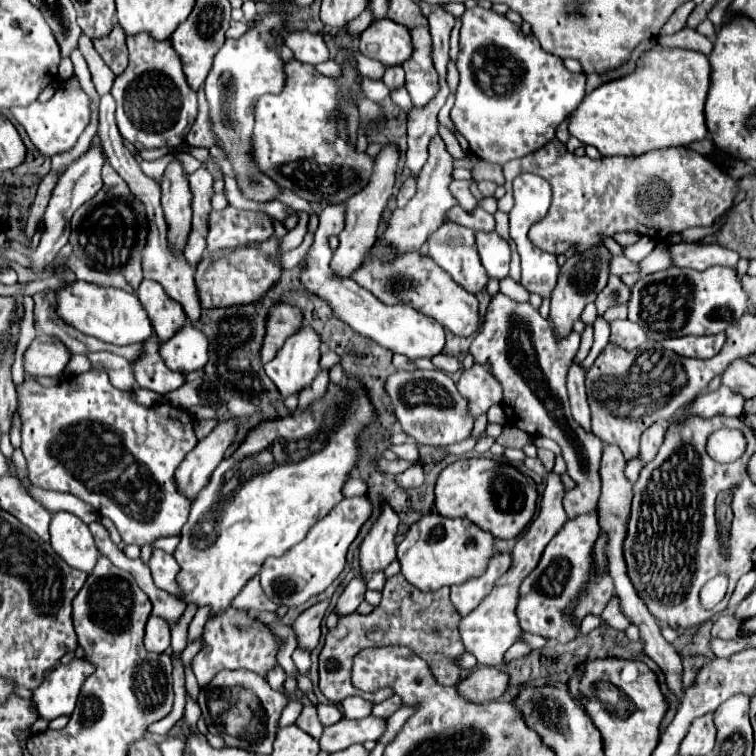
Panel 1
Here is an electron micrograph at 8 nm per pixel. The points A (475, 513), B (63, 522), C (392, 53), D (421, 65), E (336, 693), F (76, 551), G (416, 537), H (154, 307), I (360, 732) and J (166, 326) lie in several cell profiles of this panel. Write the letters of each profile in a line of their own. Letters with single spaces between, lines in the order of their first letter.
A
B F
C
D
E
G
H J
I

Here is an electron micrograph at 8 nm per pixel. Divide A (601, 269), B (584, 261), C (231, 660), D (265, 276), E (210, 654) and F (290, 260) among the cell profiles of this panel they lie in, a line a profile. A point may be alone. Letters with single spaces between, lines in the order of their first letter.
A B
C E
D
F

